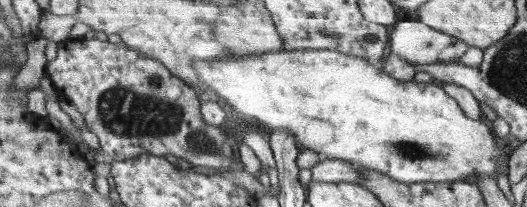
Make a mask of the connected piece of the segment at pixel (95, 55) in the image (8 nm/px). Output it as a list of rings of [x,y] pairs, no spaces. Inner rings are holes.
[[[69,38],[58,44],[57,57],[47,64],[47,72],[58,92],[82,114],[86,126],[98,136],[102,150],[114,161],[150,153],[156,156],[172,154],[192,165],[206,168],[236,168],[240,164],[234,158],[234,150],[228,147],[231,132],[225,126],[214,126],[205,121],[201,111],[205,97],[201,97],[185,80],[174,76],[162,61],[129,48],[126,41],[110,44],[94,38]]]

